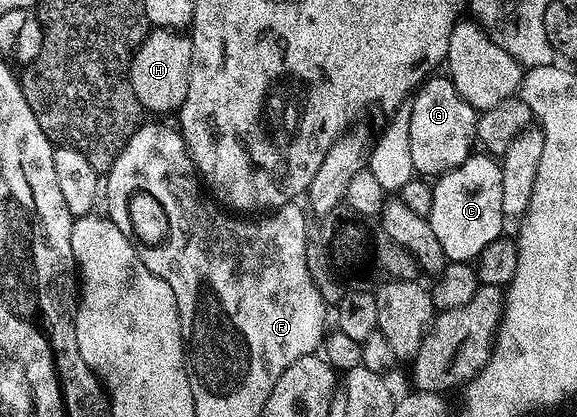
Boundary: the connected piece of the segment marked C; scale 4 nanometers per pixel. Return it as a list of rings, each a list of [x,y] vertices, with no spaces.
[[[471,155],[459,167],[442,173],[436,178],[433,185],[433,202],[428,215],[428,223],[431,231],[435,231],[435,239],[439,239],[439,247],[443,247],[446,258],[449,261],[476,262],[487,246],[502,236],[501,228],[507,224],[507,218],[503,211],[503,175],[501,166],[492,156]]]

